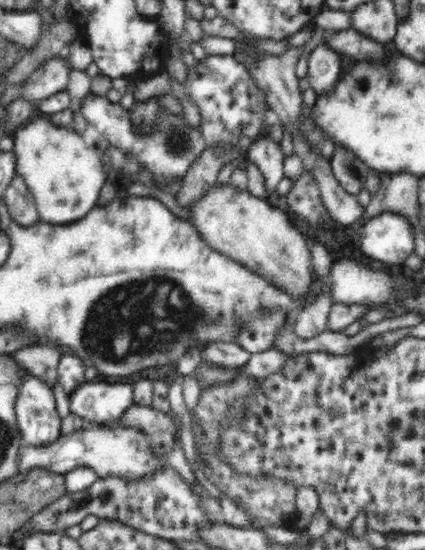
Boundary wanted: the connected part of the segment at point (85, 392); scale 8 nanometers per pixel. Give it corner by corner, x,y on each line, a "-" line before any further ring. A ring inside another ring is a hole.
84,382
79,384
65,398
69,402
70,413
80,416
84,421
93,422
94,420
114,420
118,417
122,417
123,412
130,407
131,403
134,403
134,390
132,390
132,384
114,384
111,385
108,382

